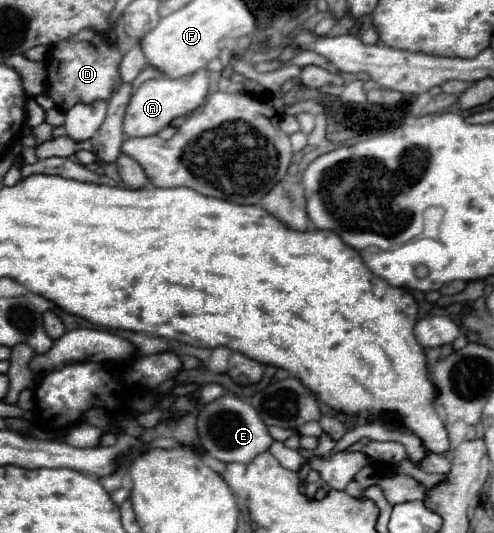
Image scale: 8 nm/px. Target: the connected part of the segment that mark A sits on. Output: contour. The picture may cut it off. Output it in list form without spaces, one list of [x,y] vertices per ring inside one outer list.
[[[200,69],[200,71],[196,71],[188,77],[180,77],[180,79],[158,77],[158,79],[150,79],[146,83],[142,83],[134,91],[132,101],[128,103],[126,117],[124,117],[124,135],[126,137],[156,135],[164,127],[168,127],[176,117],[184,117],[184,115],[196,111],[204,103],[208,89],[210,89],[210,79],[208,79],[206,69]]]

